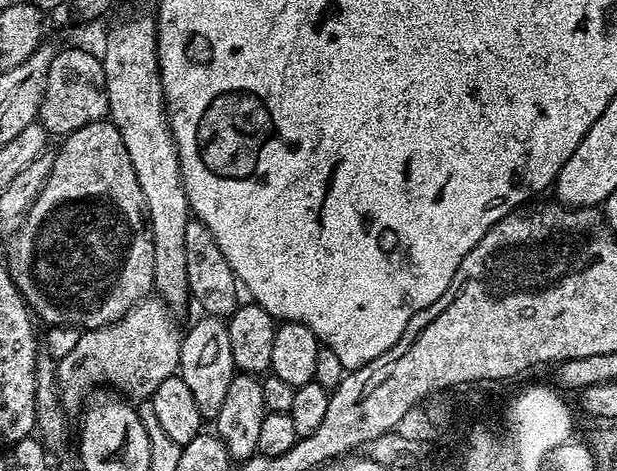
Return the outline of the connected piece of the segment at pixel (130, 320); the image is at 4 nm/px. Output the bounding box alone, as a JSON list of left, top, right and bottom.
[57,297,183,412]

